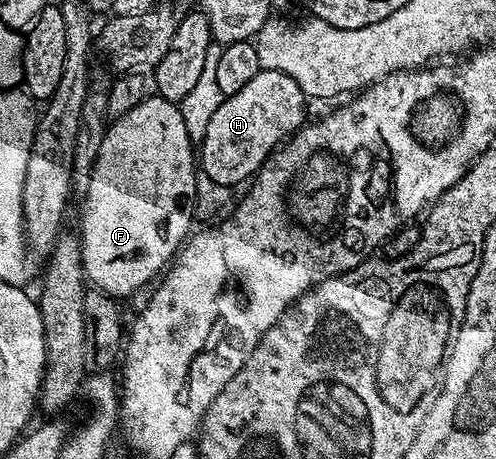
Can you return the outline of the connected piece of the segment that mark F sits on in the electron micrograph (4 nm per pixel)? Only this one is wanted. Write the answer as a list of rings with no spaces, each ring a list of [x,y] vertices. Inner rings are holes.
[[[157,95],[149,97],[144,103],[136,103],[132,111],[117,118],[107,128],[92,171],[92,183],[84,199],[83,205],[86,206],[82,209],[80,236],[86,281],[115,299],[123,299],[141,285],[148,284],[150,280],[153,282],[173,262],[187,240],[191,232],[190,221],[195,220],[196,199],[196,149],[188,135],[188,127],[184,127],[181,108]]]

